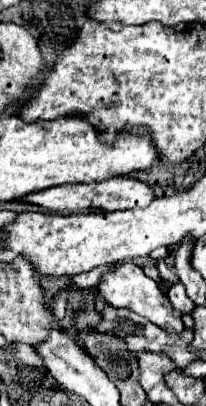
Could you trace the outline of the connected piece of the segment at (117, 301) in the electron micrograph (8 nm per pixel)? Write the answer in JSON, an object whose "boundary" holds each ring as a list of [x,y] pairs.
{"boundary":[[[131,260],[129,262],[117,262],[109,272],[105,272],[97,282],[97,292],[113,308],[129,308],[129,310],[141,314],[143,318],[147,318],[149,322],[157,324],[159,328],[171,332],[171,334],[173,332],[177,334],[177,332],[181,332],[185,328],[183,320],[181,320],[181,314],[171,306],[167,296],[161,294],[161,290],[157,288],[157,282],[147,278],[143,274],[143,270]]]}

